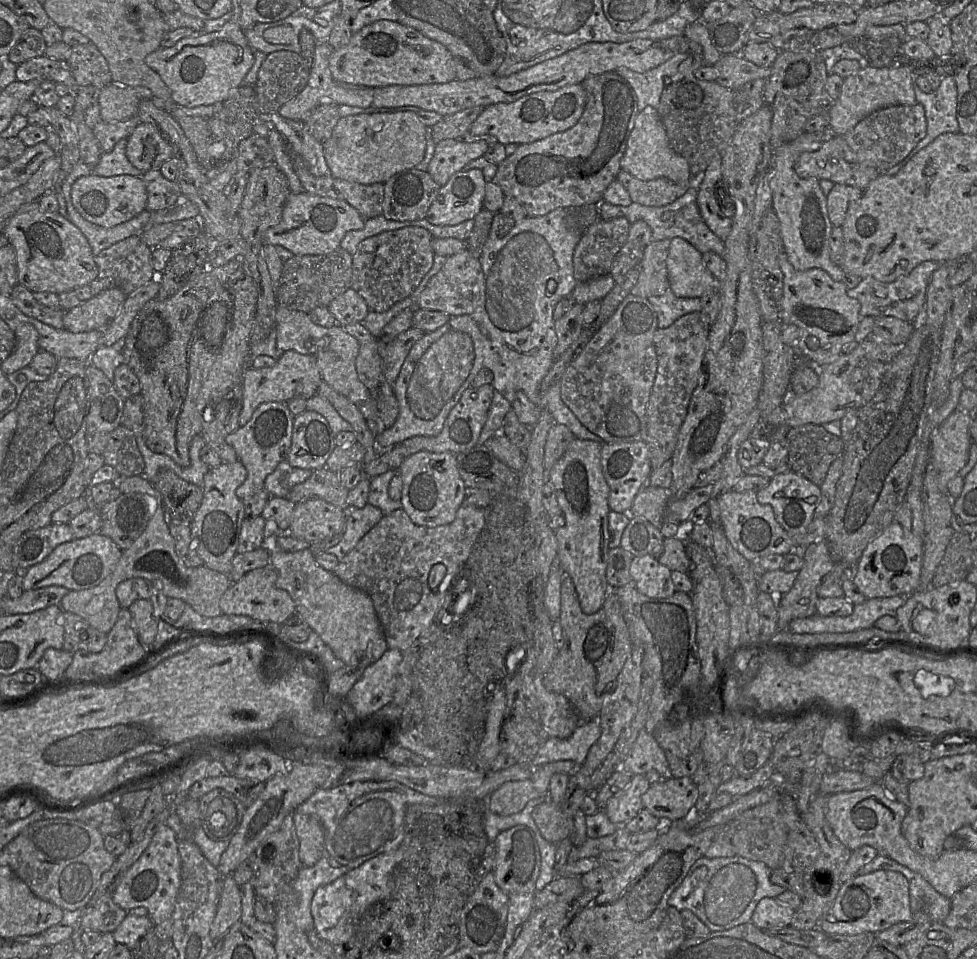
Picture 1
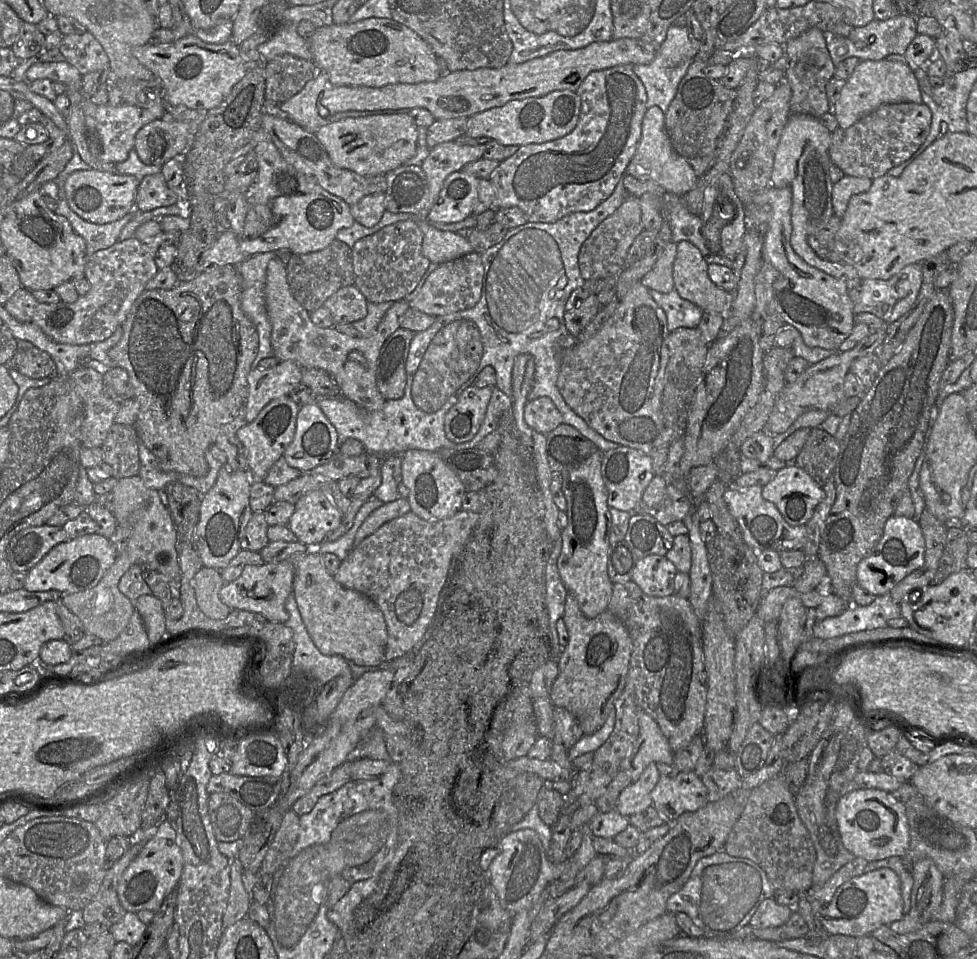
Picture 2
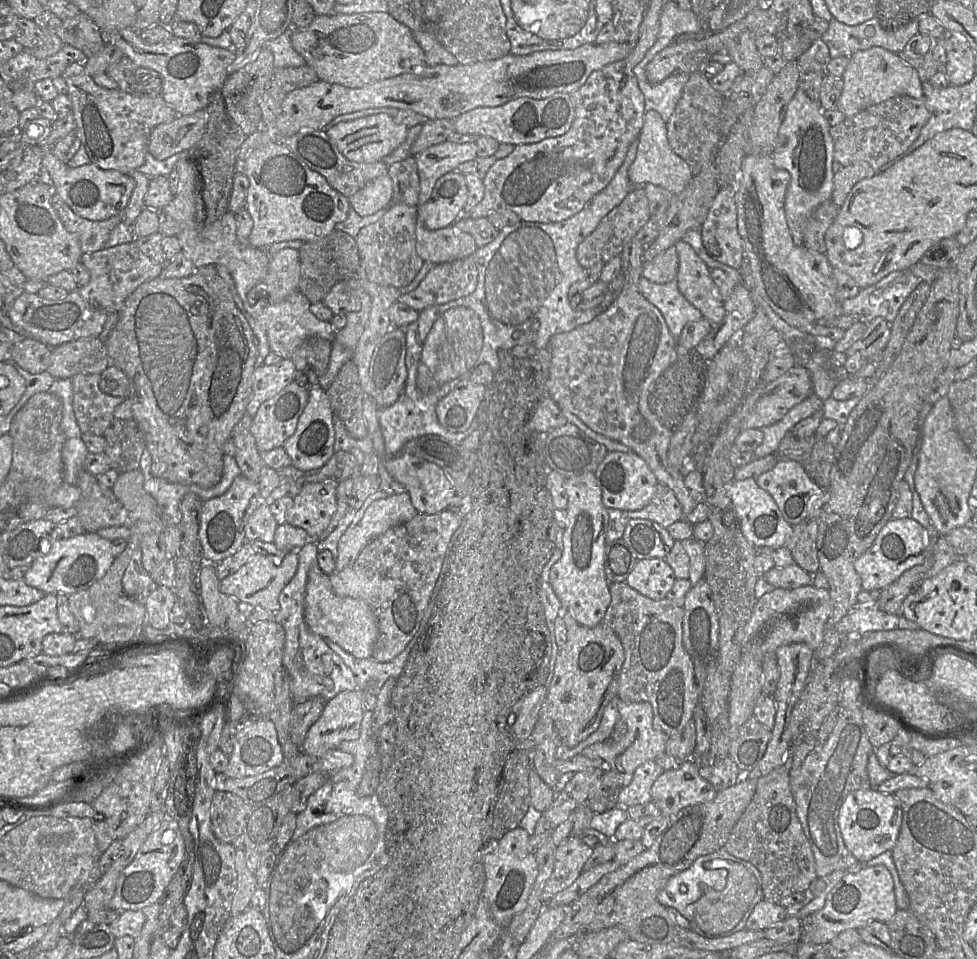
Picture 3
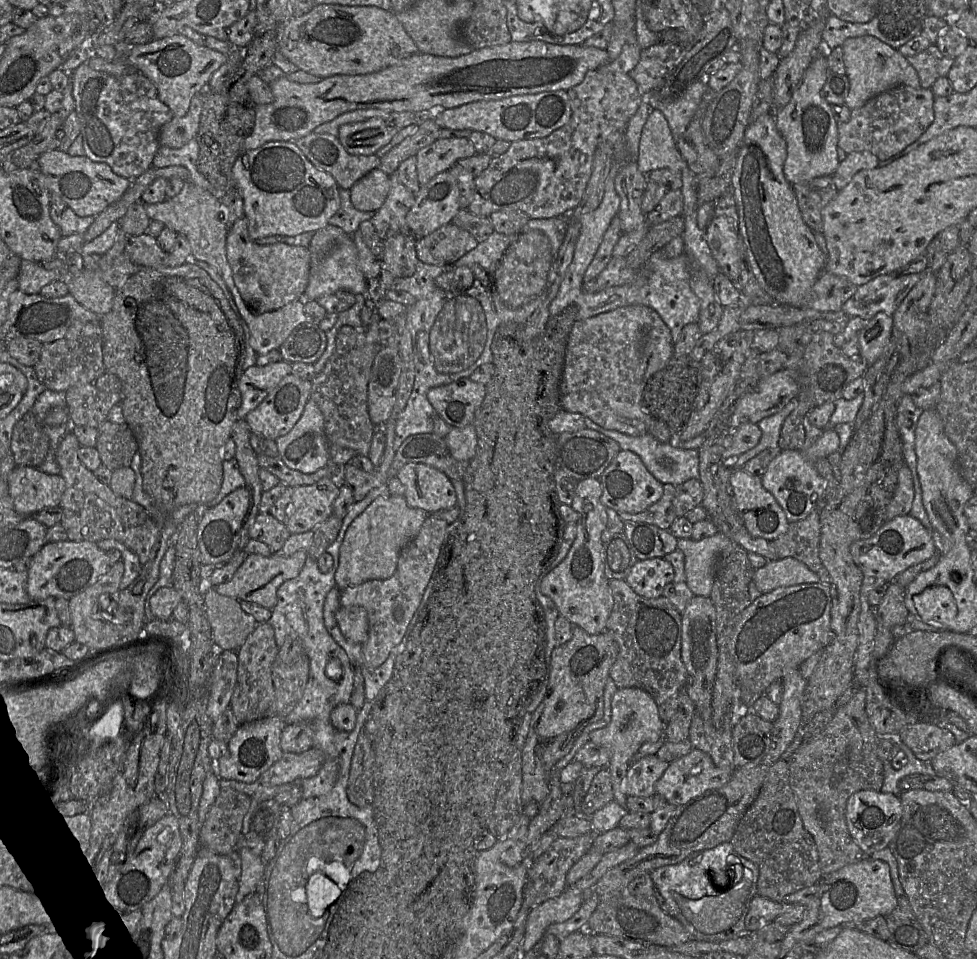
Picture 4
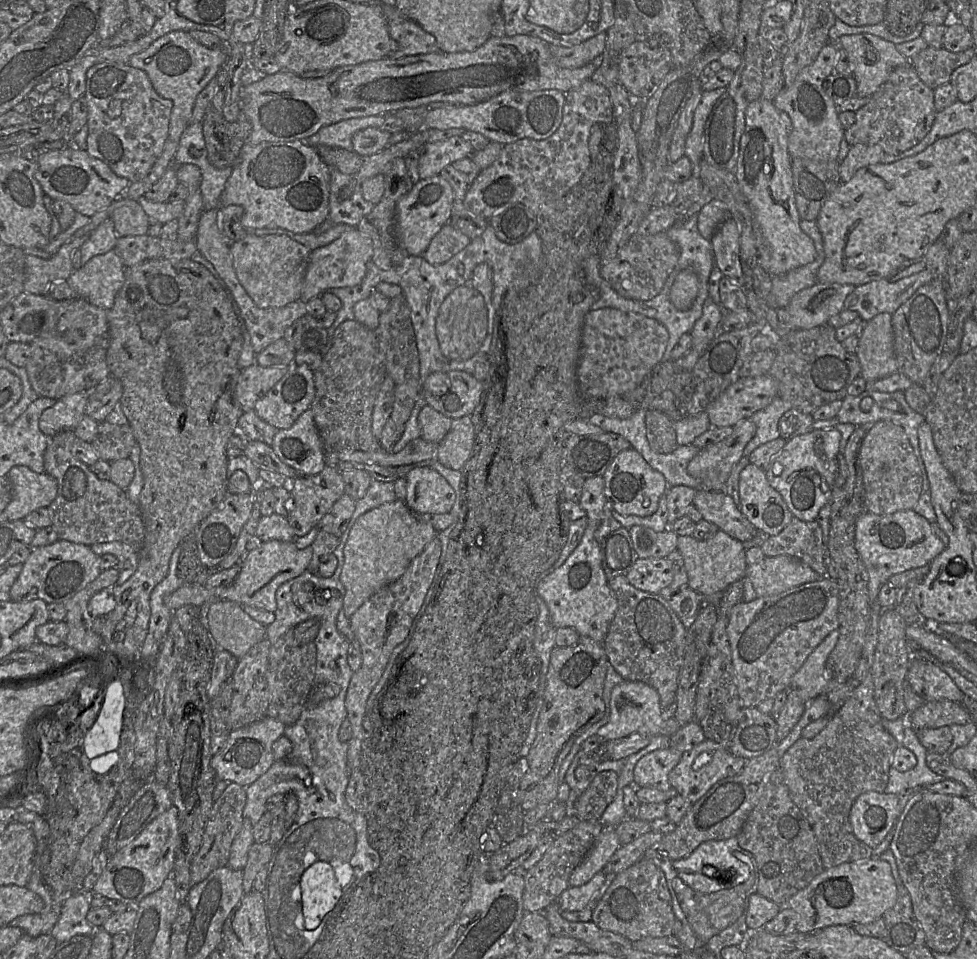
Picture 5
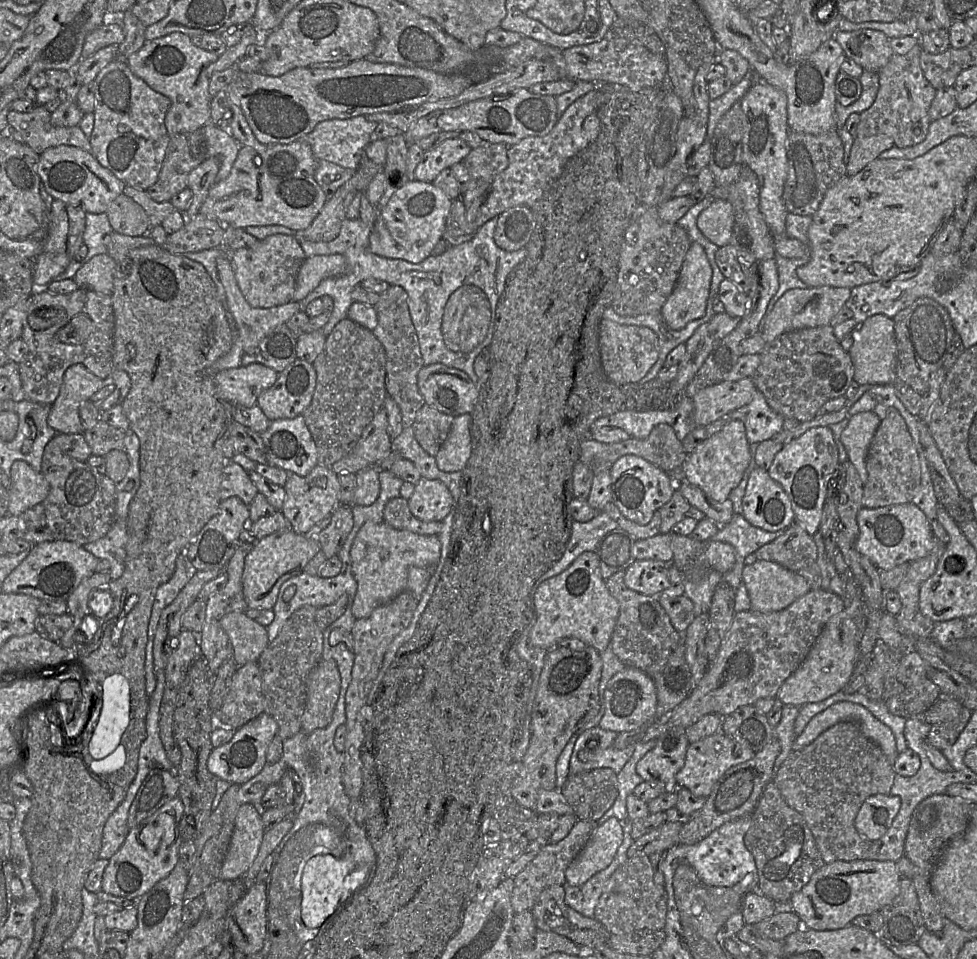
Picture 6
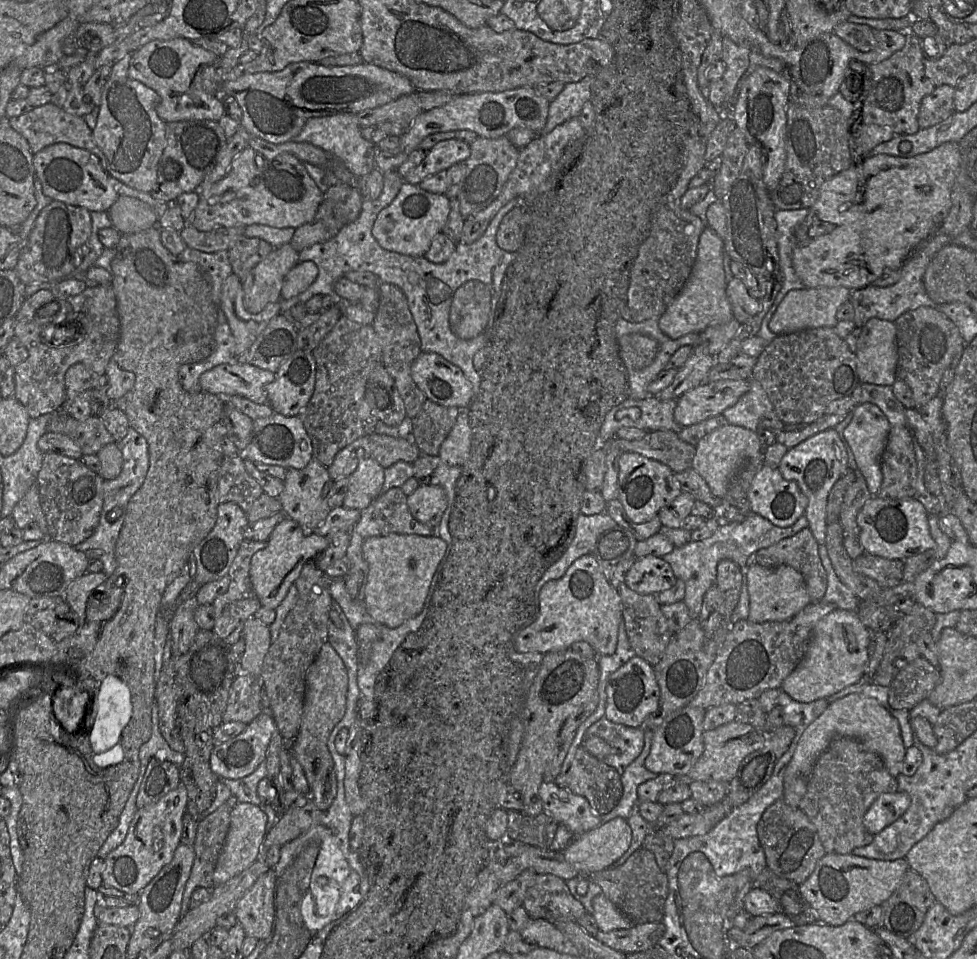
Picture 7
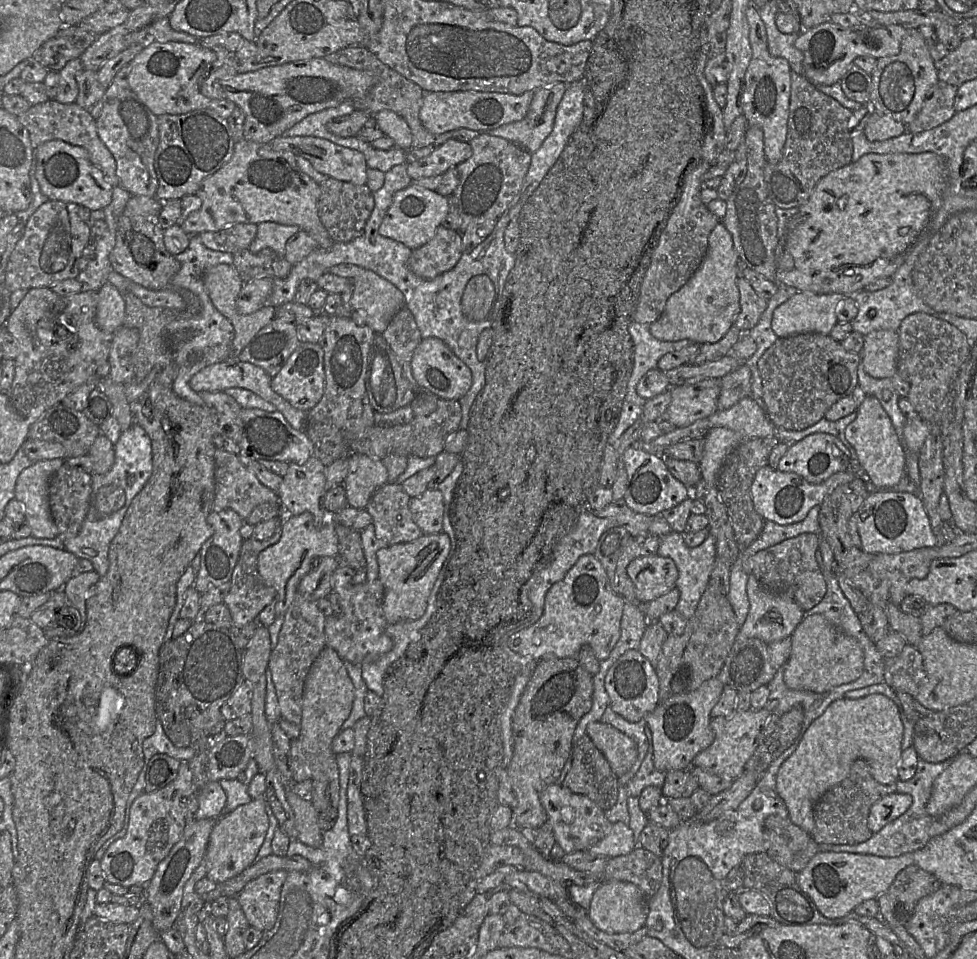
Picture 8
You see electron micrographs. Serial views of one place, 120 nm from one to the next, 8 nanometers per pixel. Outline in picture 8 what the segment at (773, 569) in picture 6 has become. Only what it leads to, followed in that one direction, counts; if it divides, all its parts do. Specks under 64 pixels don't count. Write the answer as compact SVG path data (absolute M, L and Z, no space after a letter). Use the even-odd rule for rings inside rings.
M753 574L748 575L746 590L750 604L749 612L736 639L757 638L770 643L793 634L804 617L804 611L790 596L764 588Z

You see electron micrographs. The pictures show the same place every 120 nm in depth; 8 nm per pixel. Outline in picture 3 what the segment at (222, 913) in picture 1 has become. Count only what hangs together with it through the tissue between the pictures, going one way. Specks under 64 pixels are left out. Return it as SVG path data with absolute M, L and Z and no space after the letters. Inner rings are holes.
M243 848L236 849L235 869L237 886L231 901L231 915L237 915L250 907L252 895L258 887L255 874L246 865L245 850Z

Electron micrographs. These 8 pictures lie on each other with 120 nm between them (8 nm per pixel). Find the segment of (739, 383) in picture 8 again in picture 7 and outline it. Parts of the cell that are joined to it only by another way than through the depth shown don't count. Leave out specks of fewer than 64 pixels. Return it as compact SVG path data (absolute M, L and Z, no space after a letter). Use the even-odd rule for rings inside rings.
M753 378L749 382L748 391L733 406L724 410L722 416L728 424L756 432L762 428L762 420L767 418L765 415L769 415L774 408L761 384Z

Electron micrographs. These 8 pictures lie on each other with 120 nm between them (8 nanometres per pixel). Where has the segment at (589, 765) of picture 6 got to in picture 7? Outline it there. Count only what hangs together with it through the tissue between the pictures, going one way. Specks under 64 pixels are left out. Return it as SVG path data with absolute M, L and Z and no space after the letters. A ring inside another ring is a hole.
M603 717L586 731L585 738L598 736L617 749L616 754L611 754L601 761L615 768L621 775L642 752L644 732L641 727L617 724Z

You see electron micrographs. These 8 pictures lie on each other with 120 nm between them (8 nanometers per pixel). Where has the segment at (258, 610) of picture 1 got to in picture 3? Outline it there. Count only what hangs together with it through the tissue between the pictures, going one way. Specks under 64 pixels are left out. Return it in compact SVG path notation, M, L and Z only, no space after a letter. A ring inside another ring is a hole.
M297 551L285 552L281 559L254 554L236 573L220 581L220 591L253 606L260 606L272 614L280 609L279 596L282 589L291 581L298 569Z

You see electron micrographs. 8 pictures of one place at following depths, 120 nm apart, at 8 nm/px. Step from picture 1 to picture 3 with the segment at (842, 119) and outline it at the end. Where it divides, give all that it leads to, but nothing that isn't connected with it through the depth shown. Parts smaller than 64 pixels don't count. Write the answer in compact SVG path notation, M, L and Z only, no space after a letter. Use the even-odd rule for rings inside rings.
M881 47L855 52L841 78L843 89L836 109L842 112L845 117L852 117L869 106L896 96L923 98L922 82L917 71L900 59L896 53Z

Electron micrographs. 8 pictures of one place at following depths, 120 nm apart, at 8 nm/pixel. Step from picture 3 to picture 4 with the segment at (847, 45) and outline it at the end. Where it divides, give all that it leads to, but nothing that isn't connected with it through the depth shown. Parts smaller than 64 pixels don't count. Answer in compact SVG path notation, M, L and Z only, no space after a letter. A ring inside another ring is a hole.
M830 15L826 19L823 31L823 44L828 50L842 46L848 38L865 35L873 36L892 48L899 49L913 37L922 33L922 25L917 25L909 34L900 39L890 39L879 29L879 20L875 16L867 23L850 23L843 21L835 15Z

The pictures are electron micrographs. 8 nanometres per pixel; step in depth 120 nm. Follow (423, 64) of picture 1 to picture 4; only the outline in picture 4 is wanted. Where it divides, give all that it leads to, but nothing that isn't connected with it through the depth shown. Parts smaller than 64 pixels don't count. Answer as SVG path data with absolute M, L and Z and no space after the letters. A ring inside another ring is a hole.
M319 4L301 17L290 17L279 30L279 51L298 70L325 79L334 75L363 75L393 66L418 53L418 47L391 10L375 6Z

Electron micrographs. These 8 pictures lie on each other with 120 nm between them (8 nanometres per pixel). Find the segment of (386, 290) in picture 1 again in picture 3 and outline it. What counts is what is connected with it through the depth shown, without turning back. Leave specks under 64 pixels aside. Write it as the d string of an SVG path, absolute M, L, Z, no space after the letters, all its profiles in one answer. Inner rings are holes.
M392 203L375 223L363 227L355 237L360 266L371 282L382 286L402 288L410 284L420 271L424 260L416 251L415 230L417 207Z

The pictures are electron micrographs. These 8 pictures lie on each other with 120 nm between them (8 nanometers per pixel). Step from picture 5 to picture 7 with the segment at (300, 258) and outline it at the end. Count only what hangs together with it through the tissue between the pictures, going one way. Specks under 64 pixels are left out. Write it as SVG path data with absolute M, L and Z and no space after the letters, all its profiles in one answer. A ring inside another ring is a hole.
M290 243L273 248L241 282L245 309L251 314L257 314L266 305L280 302L284 279L298 261L299 252Z

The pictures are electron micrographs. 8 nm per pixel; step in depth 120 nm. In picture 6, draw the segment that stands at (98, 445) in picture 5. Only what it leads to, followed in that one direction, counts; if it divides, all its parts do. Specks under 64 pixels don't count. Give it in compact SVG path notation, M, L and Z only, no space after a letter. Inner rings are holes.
M99 420L96 425L83 432L93 456L104 457L112 450L123 450L127 433Z

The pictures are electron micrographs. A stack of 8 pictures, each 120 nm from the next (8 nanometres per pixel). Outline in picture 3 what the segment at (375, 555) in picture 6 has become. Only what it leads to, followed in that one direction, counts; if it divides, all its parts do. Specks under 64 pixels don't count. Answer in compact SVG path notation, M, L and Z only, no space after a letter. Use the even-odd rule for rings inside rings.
M409 494L388 495L372 502L363 514L357 514L353 522L344 532L338 543L338 557L336 560L335 572L340 572L350 566L357 559L361 550L373 539L385 533L392 527L411 520L417 511L411 503Z

